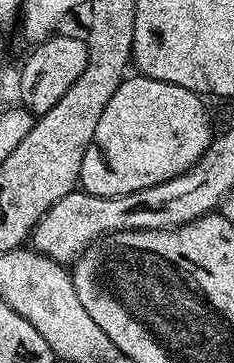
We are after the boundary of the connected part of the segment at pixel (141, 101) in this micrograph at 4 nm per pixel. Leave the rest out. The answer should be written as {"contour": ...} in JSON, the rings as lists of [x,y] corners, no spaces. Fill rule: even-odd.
{"contour":[[[139,73],[133,76],[133,79],[132,76],[125,78],[114,97],[110,97],[110,105],[102,109],[98,129],[94,129],[94,141],[90,149],[86,149],[86,157],[82,157],[79,186],[91,195],[118,197],[162,185],[162,181],[170,181],[176,175],[190,170],[213,141],[212,123],[208,120],[208,111],[204,108],[203,101],[200,100],[203,98],[197,92]]]}

